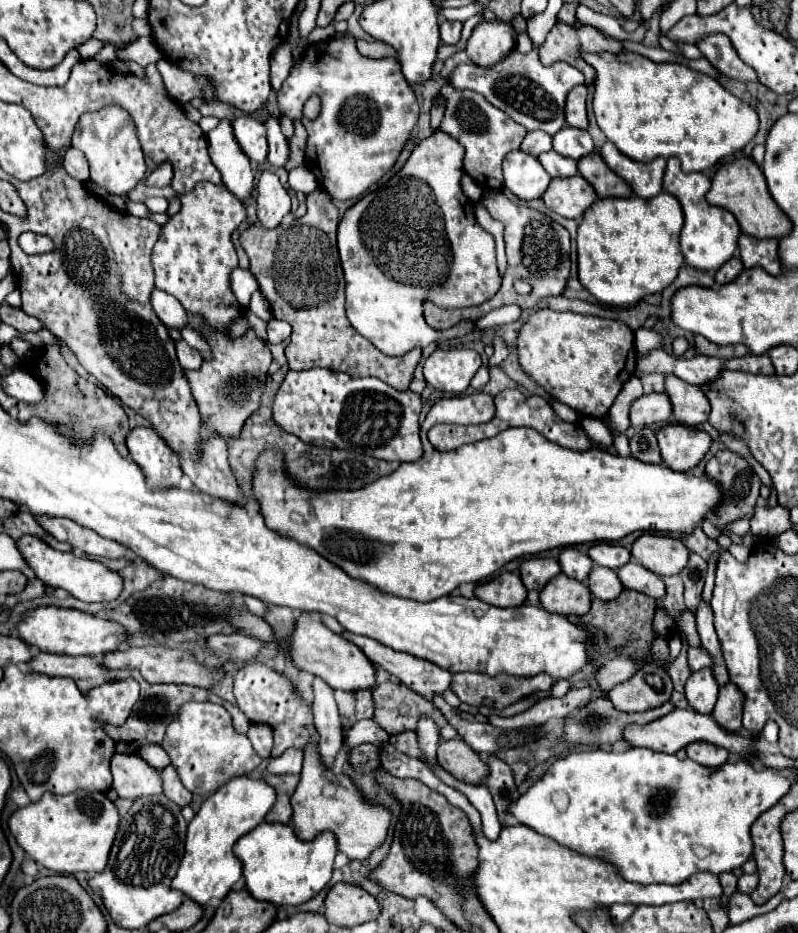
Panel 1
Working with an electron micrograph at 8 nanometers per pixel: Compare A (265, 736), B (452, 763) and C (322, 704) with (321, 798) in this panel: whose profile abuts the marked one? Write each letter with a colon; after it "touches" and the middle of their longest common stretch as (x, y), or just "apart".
A: apart
B: apart
C: touches (320, 755)

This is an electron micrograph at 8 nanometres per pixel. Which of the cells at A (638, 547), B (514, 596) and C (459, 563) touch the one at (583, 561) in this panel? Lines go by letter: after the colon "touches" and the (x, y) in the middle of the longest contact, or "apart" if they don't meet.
A: apart
B: apart
C: touches (568, 546)

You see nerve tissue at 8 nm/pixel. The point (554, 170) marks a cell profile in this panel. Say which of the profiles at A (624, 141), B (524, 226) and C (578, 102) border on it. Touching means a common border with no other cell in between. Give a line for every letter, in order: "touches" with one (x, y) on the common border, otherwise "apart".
A: apart
B: apart
C: apart

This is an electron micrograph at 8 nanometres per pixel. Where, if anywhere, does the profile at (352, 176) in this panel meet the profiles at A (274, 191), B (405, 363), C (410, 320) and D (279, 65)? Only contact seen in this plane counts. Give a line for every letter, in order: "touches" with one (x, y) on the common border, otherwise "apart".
A: apart
B: touches (326, 192)
C: touches (369, 190)
D: touches (286, 77)

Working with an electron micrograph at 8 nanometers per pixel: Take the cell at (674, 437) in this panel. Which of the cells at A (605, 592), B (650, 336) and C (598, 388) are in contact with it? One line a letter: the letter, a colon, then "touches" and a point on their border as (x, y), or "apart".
A: apart
B: apart
C: apart

